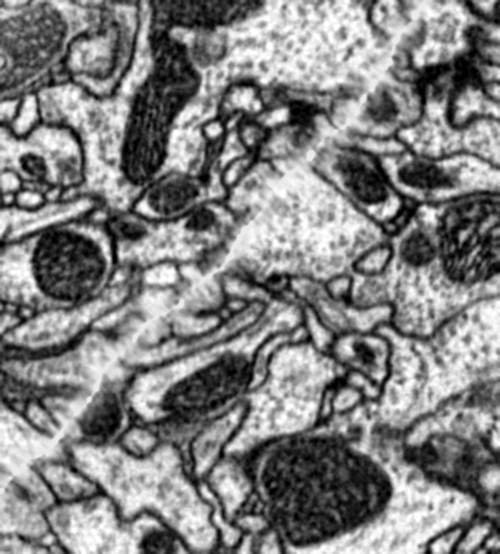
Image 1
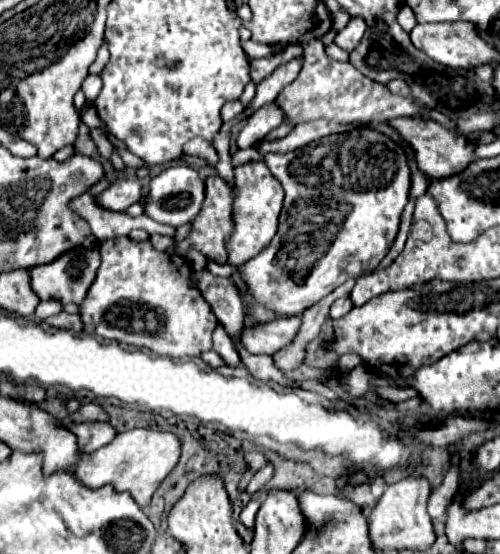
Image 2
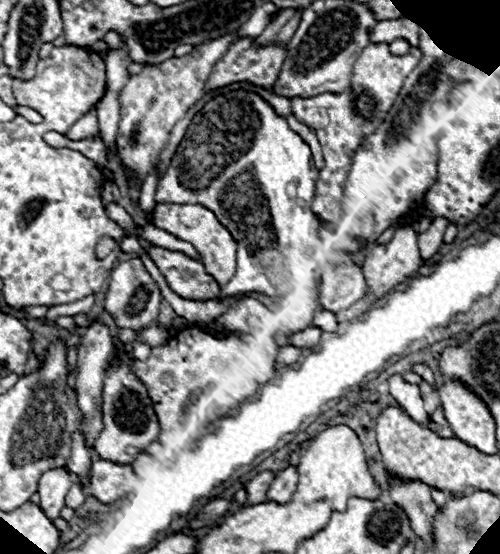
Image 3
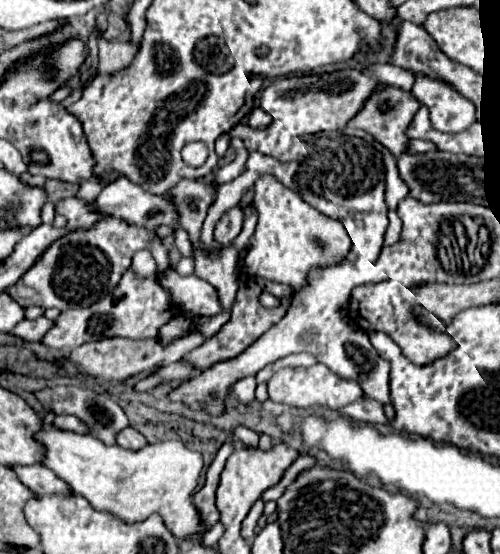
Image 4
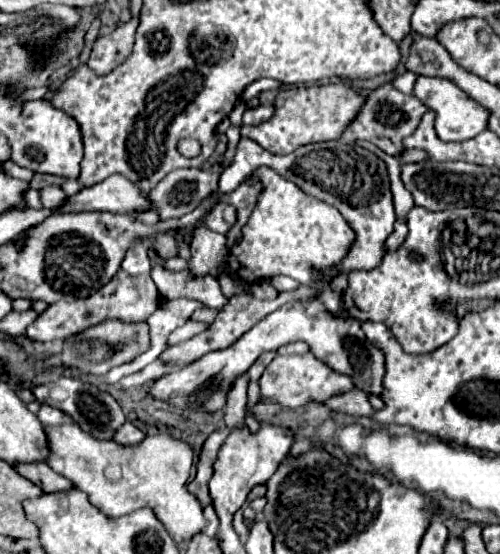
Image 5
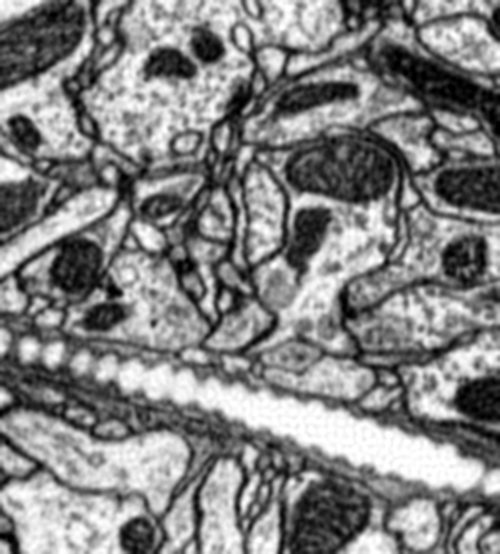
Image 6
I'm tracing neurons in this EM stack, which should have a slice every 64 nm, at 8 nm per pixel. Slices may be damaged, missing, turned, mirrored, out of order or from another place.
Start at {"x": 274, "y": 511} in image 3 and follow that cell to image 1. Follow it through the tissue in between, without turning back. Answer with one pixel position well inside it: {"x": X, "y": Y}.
{"x": 156, "y": 483}

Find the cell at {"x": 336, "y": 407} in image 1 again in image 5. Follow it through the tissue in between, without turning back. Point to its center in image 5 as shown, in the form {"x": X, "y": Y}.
{"x": 356, "y": 402}

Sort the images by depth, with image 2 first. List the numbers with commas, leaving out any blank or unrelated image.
2, 3, 6, 4, 5, 1

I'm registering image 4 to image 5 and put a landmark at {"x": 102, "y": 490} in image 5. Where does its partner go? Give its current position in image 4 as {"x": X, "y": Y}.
{"x": 109, "y": 498}

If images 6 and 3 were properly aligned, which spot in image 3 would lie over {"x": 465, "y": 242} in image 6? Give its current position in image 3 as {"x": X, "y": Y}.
{"x": 352, "y": 92}

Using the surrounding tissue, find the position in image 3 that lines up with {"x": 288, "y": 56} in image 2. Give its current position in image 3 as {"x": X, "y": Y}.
{"x": 96, "y": 115}

